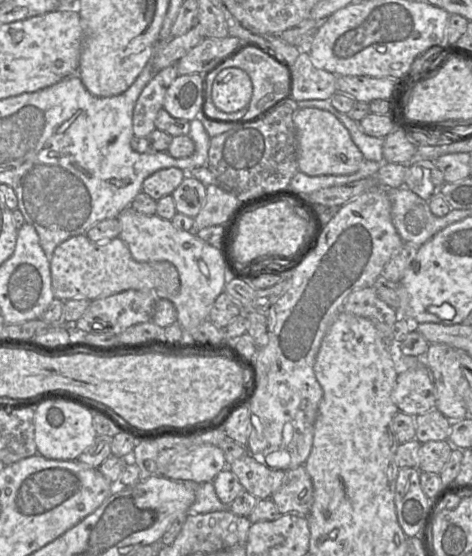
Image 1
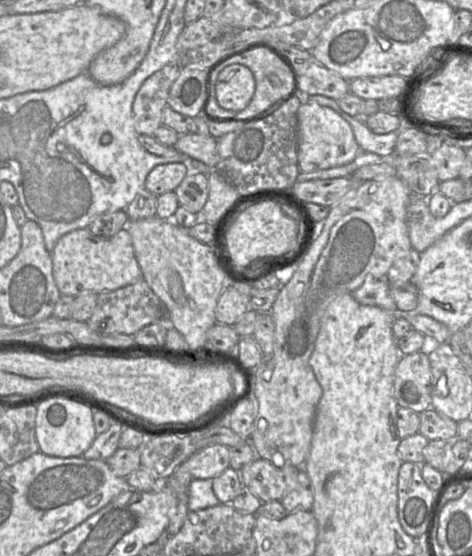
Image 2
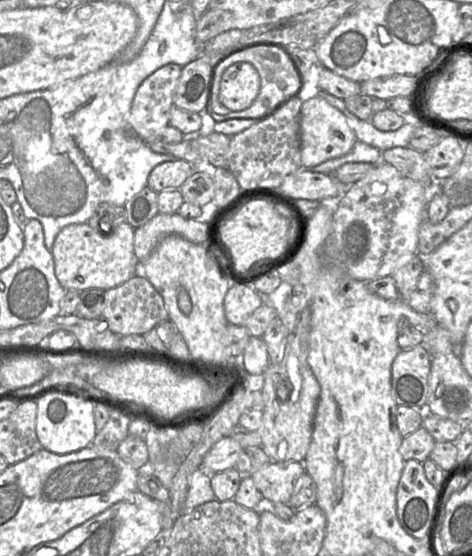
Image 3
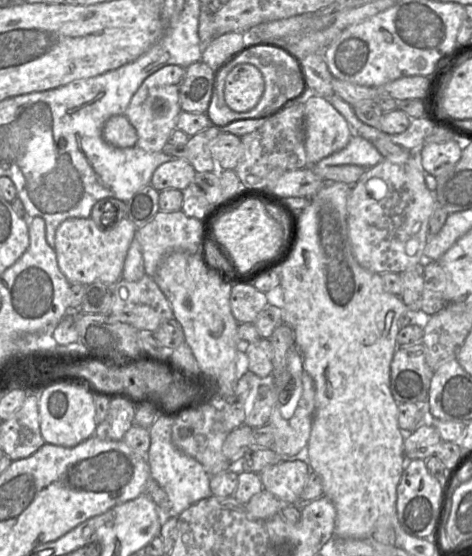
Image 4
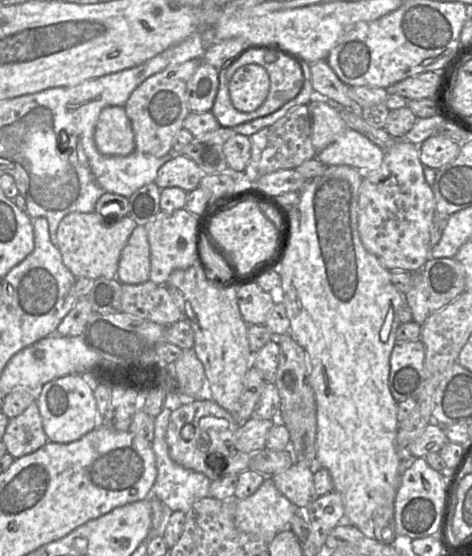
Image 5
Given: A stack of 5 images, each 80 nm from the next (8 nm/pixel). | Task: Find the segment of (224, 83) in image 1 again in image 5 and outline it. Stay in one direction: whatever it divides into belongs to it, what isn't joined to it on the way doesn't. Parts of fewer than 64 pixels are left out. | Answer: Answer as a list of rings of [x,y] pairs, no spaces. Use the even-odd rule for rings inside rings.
[[[258,64],[240,66],[229,81],[229,96],[239,112],[257,110],[266,100],[270,79],[266,70]]]

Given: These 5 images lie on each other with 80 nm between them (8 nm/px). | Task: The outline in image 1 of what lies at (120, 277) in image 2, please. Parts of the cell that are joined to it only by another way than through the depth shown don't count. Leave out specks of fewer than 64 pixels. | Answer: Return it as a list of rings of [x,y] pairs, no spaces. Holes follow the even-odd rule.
[[[85,234],[70,237],[55,248],[50,270],[54,297],[63,301],[80,298],[93,301],[126,290],[154,294],[154,289],[166,279],[166,262],[137,262],[120,237],[96,243]]]

